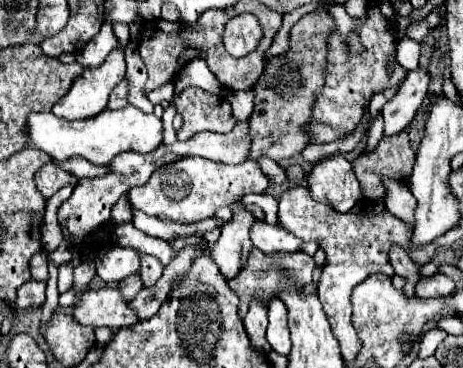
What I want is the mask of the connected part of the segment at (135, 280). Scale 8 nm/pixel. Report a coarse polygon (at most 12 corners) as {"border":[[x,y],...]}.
{"border":[[139,273],[123,279],[117,285],[123,301],[131,299],[143,289]]}

